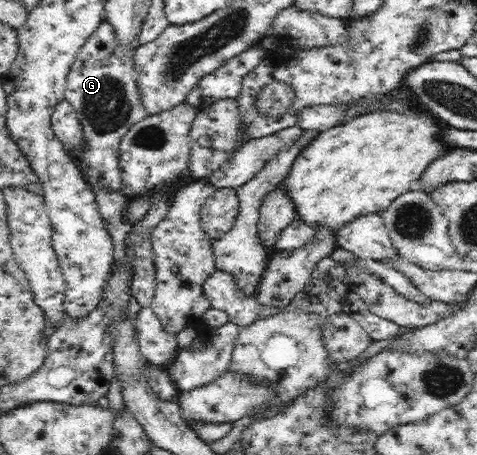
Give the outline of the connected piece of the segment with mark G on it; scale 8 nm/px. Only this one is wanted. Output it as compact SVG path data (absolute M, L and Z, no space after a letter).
M109 20L103 21L77 52L73 65L67 74L64 89L64 98L77 112L77 117L82 125L82 135L89 146L87 164L91 166L91 171L88 173L90 173L91 178L102 179L106 185L116 191L119 189L119 142L134 123L141 121L148 114L145 100L143 100L142 85L139 84L137 68L135 68L135 52L136 47L133 42L119 40L119 34L115 32L114 25Z

